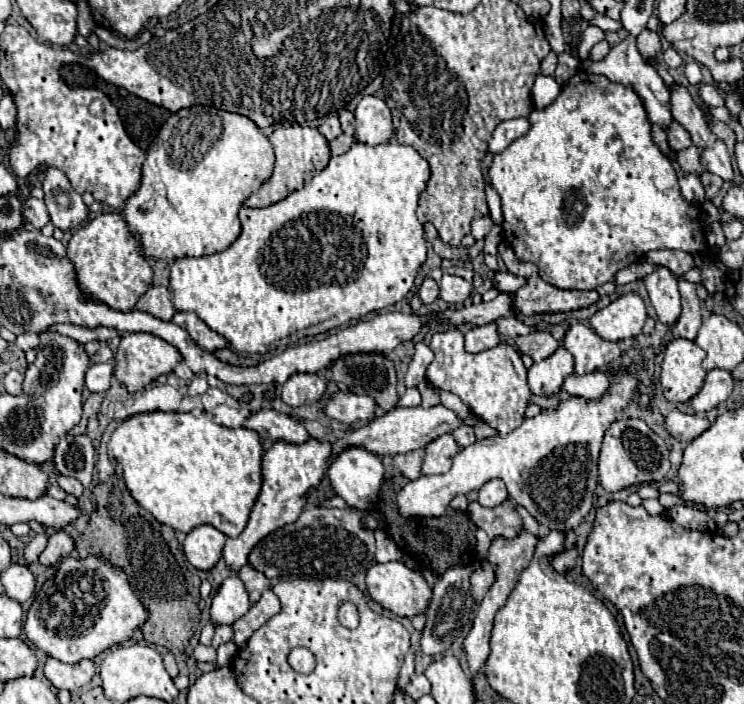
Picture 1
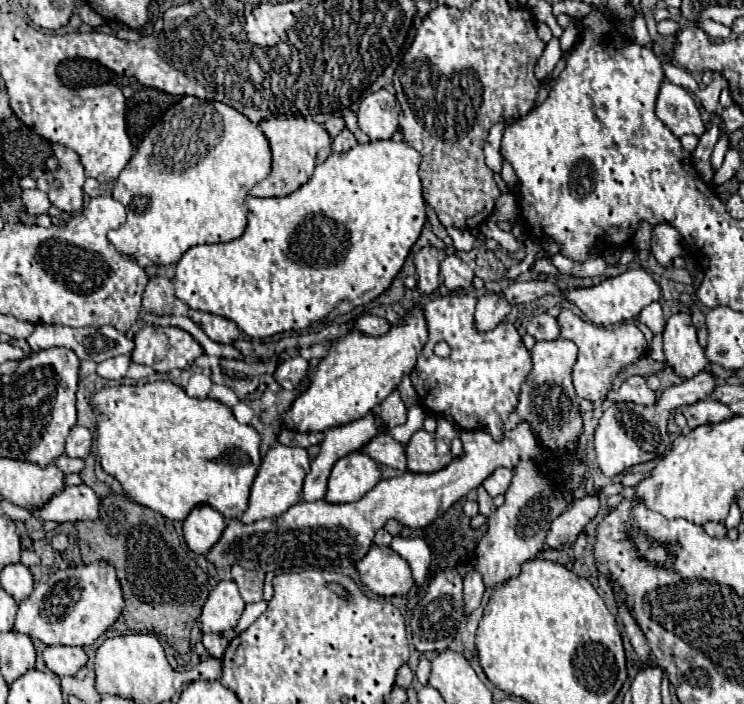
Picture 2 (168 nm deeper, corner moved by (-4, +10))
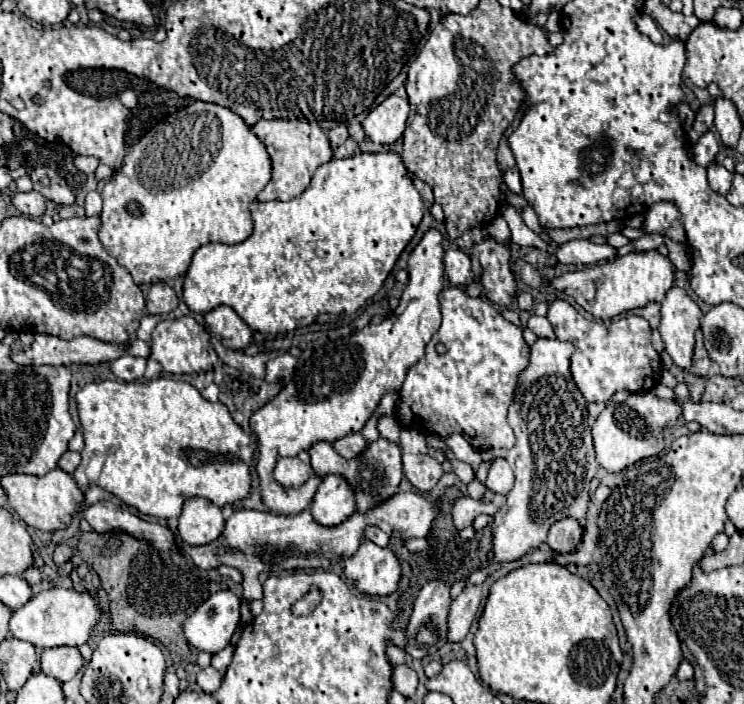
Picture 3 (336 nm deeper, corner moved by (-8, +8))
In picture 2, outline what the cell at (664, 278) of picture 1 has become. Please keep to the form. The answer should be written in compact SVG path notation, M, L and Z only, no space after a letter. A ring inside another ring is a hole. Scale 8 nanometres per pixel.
M662 223L652 229L652 255L664 267L670 267L672 261L682 255L680 235L672 229L672 225Z

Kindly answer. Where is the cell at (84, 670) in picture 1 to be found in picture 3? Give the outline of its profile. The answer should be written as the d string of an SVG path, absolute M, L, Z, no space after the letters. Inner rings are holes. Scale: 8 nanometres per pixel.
M52 647L44 649L40 655L40 669L42 673L58 679L70 681L82 667L82 655L78 647Z

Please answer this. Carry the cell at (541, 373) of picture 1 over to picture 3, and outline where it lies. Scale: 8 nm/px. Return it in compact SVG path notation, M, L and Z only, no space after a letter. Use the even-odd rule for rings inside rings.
M536 339L536 343L530 347L530 363L518 375L518 387L512 405L508 409L508 423L516 433L516 445L506 453L504 459L510 461L510 467L516 475L516 483L512 491L506 495L506 503L494 515L494 557L484 569L472 573L466 579L466 583L482 583L486 581L486 569L492 563L516 561L528 551L536 549L538 543L546 541L552 523L570 515L572 519L578 519L580 525L584 525L586 521L586 511L590 503L588 497L590 479L596 475L598 463L594 459L594 445L590 435L586 401L578 391L570 373L572 351L574 351L572 343L564 343L560 339Z

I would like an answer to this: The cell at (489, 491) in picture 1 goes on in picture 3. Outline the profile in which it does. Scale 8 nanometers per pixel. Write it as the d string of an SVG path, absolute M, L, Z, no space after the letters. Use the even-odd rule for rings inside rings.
M494 457L492 465L488 469L486 487L492 489L498 495L508 495L508 491L512 489L512 485L514 485L514 473L512 473L510 465L504 459Z

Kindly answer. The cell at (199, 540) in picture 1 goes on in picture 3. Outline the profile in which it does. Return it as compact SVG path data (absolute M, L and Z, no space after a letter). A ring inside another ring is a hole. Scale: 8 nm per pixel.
M190 497L184 501L178 517L178 533L184 543L206 545L218 539L220 531L224 531L220 507L204 497Z

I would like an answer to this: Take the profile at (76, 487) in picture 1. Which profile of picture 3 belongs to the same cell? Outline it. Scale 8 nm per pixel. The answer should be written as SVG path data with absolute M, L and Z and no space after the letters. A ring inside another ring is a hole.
M66 451L60 459L58 459L58 467L64 469L66 473L74 473L74 469L78 467L80 463L80 453L74 453L74 451Z

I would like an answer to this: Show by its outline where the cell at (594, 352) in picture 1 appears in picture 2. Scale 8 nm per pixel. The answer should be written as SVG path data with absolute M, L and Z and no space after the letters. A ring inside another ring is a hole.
M562 309L562 313L558 315L558 323L560 323L560 331L562 331L560 337L574 341L578 345L578 361L574 365L572 379L574 379L576 393L582 399L588 399L588 401L604 399L604 395L612 387L612 377L624 365L636 361L638 357L642 357L646 353L646 339L636 325L624 323L624 325L614 325L608 329L608 327L600 327L590 321L584 321L568 309Z

